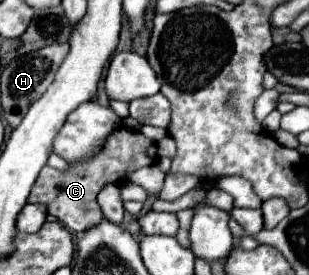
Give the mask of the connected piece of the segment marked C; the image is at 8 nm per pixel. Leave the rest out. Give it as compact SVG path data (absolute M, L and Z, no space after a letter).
M126 127L114 129L110 137L106 137L106 145L102 145L102 153L90 157L90 161L80 161L78 165L68 165L66 171L58 171L54 167L42 167L28 203L42 203L48 207L48 213L58 217L62 225L70 231L82 233L84 229L102 221L102 211L96 207L96 195L106 183L120 183L124 173L136 171L140 167L156 163L156 143L146 139L140 131L132 131Z

